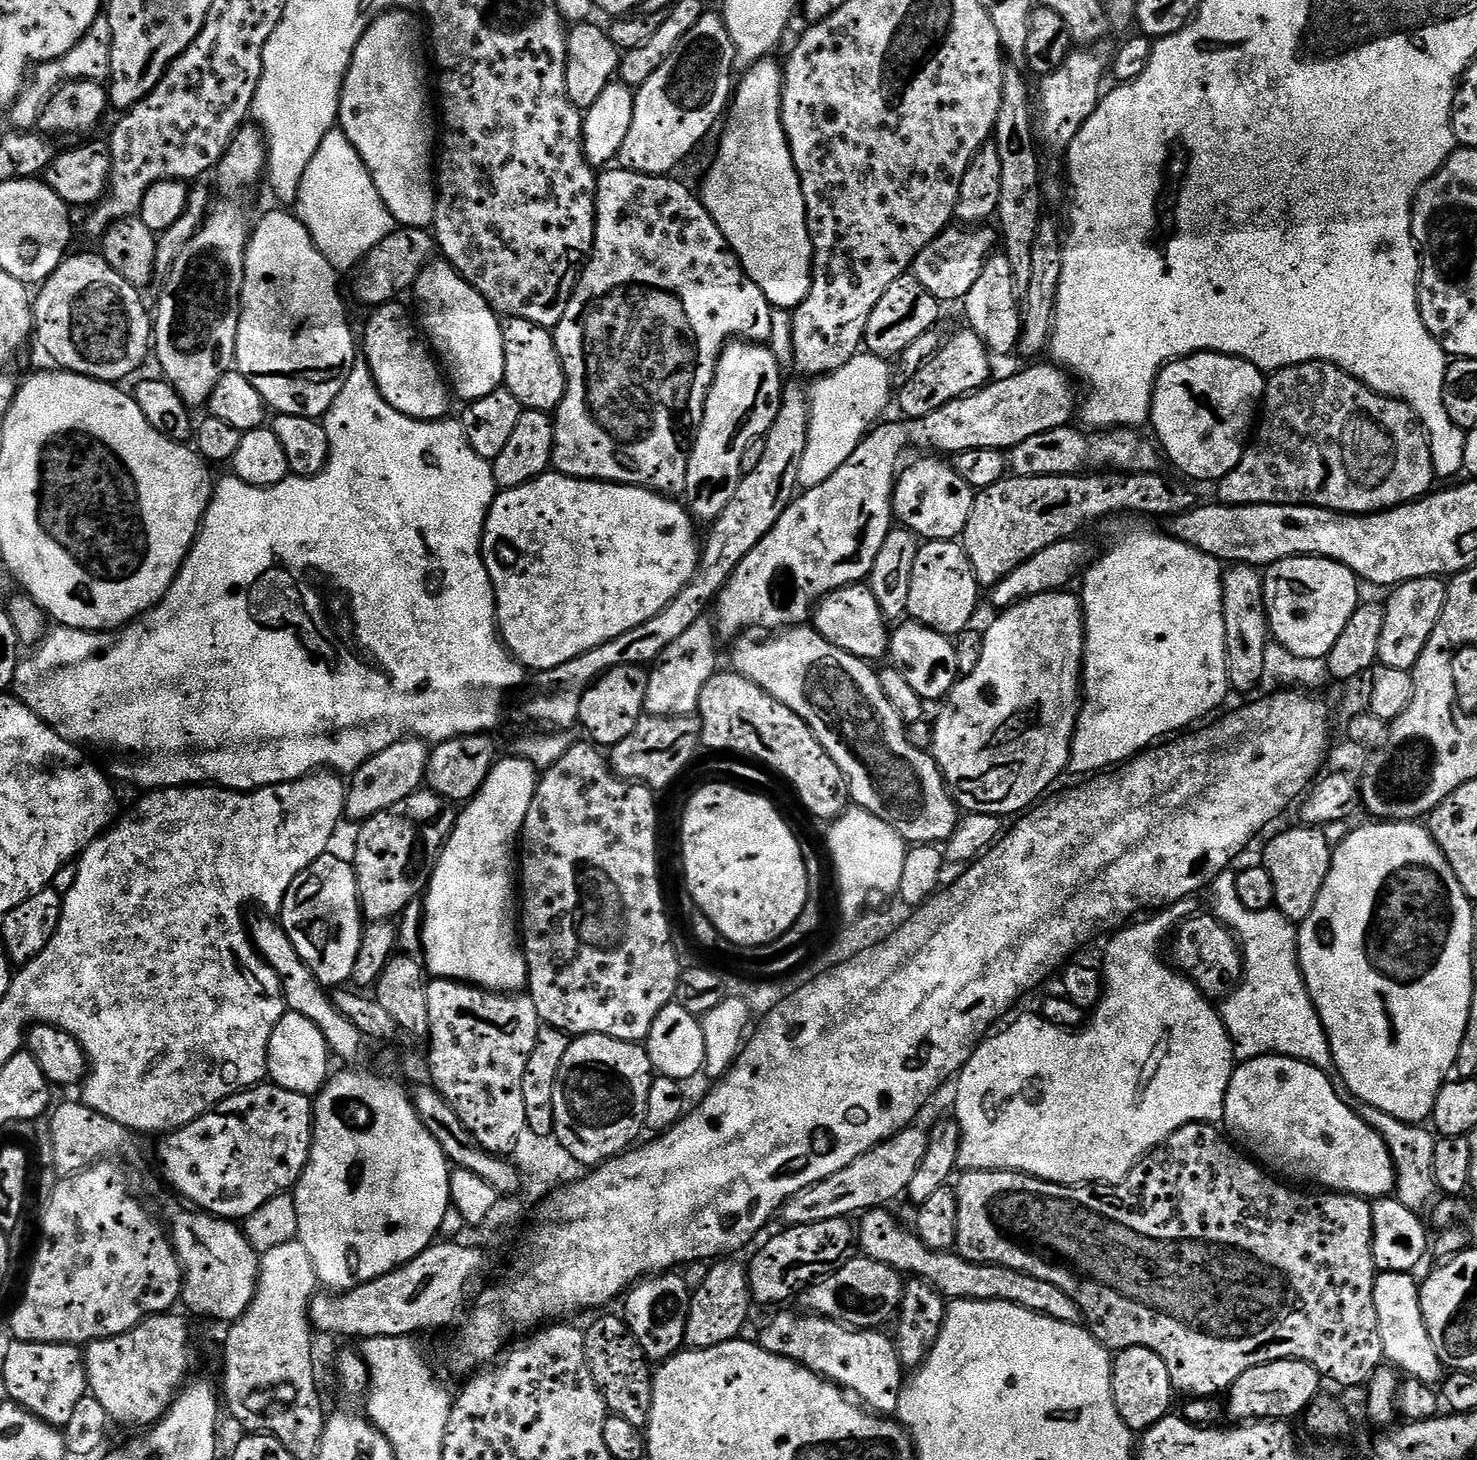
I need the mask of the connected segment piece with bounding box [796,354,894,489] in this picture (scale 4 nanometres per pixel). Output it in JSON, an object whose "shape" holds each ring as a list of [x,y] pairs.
{"shape":[[[858,354],[854,358],[850,358],[850,362],[846,362],[846,366],[811,381],[812,389],[809,387],[806,392],[810,405],[808,441],[806,450],[802,454],[802,462],[798,466],[798,478],[796,479],[796,483],[801,489],[813,488],[826,482],[826,478],[830,478],[830,474],[834,474],[838,470],[838,466],[842,466],[842,462],[846,462],[846,458],[850,458],[850,454],[854,454],[854,450],[864,441],[864,437],[868,435],[873,425],[883,417],[880,415],[883,414],[888,399],[891,396],[893,399],[894,396],[894,388],[892,392],[894,368],[893,365],[891,368],[888,364],[891,363],[885,357]]]}

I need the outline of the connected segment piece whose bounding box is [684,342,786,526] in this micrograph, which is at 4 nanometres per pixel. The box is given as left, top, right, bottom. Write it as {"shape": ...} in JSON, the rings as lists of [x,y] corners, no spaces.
{"shape":[[[729,342],[716,367],[716,377],[708,391],[704,417],[698,425],[688,454],[688,473],[684,492],[686,507],[693,521],[711,525],[722,510],[730,506],[730,498],[740,485],[742,454],[760,437],[765,437],[778,418],[780,402],[786,387],[780,381],[781,361],[771,347],[760,342]]]}

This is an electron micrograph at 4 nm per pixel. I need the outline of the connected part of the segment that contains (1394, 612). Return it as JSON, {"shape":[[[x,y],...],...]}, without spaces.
{"shape":[[[1435,576],[1414,578],[1410,582],[1395,585],[1391,589],[1392,597],[1384,604],[1382,638],[1378,638],[1379,663],[1390,666],[1394,670],[1406,670],[1407,672],[1415,668],[1442,614],[1447,593],[1445,581]]]}

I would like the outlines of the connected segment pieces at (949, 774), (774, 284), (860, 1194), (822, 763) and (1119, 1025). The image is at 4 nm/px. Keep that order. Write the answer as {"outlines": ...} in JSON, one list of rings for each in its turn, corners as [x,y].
{"outlines":[[[[1061,590],[1038,594],[1003,609],[997,615],[1000,617],[983,629],[984,645],[978,666],[972,673],[961,675],[939,705],[930,755],[944,775],[957,809],[968,814],[1015,817],[1031,809],[1049,791],[1047,788],[1069,771],[1084,675],[1084,609],[1070,593]]],[[[765,58],[763,60],[757,60],[755,64],[752,65],[751,68],[747,69],[743,73],[744,76],[741,78],[739,77],[738,83],[735,85],[734,88],[734,95],[730,101],[730,111],[727,113],[726,116],[726,123],[723,125],[724,128],[724,137],[720,140],[720,150],[716,154],[716,161],[712,164],[712,169],[708,172],[708,177],[704,180],[704,192],[702,191],[702,199],[704,201],[704,208],[712,215],[714,218],[714,222],[717,226],[720,227],[722,230],[722,234],[726,238],[726,242],[732,247],[732,253],[734,253],[737,258],[740,260],[740,265],[744,267],[746,270],[746,274],[748,277],[752,279],[754,282],[754,286],[758,286],[758,290],[762,290],[762,294],[766,294],[766,298],[768,299],[769,304],[772,305],[773,309],[776,310],[794,310],[797,308],[802,301],[806,298],[806,294],[810,294],[810,286],[812,285],[812,239],[808,236],[808,219],[806,218],[806,202],[804,201],[804,195],[802,194],[802,186],[800,185],[800,175],[796,172],[796,167],[794,166],[794,158],[792,157],[792,151],[790,150],[790,146],[788,145],[788,136],[784,133],[784,123],[782,122],[782,96],[784,94],[784,69],[778,63],[775,64],[775,59],[772,58]]],[[[916,1127],[903,1128],[891,1140],[886,1140],[866,1154],[854,1158],[854,1162],[838,1170],[838,1174],[830,1174],[830,1178],[790,1197],[780,1209],[779,1219],[784,1219],[783,1223],[793,1228],[803,1224],[826,1222],[839,1216],[852,1218],[869,1212],[872,1208],[891,1205],[891,1200],[903,1197],[910,1182],[914,1182],[914,1174],[918,1174],[918,1166],[922,1166],[922,1160],[926,1158],[928,1132]]],[[[734,670],[727,671],[717,671],[716,675],[710,678],[710,682],[706,682],[706,686],[702,690],[698,709],[701,745],[705,749],[708,747],[713,748],[716,752],[724,752],[720,754],[735,754],[740,758],[751,758],[761,765],[766,764],[792,783],[793,788],[800,795],[801,802],[818,819],[825,820],[825,822],[835,820],[841,812],[849,807],[850,801],[848,783],[844,780],[842,770],[838,770],[838,766],[834,766],[834,758],[830,758],[830,754],[826,754],[826,750],[822,750],[822,746],[818,742],[818,738],[814,738],[810,726],[806,726],[806,722],[802,722],[802,718],[796,712],[782,706],[782,702],[778,702],[770,694],[766,694],[766,690],[762,690],[745,676],[739,676]]],[[[1179,900],[1178,903],[1157,911],[1153,920],[1144,920],[1141,924],[1124,926],[1111,937],[1108,944],[1108,957],[1102,963],[1104,973],[1104,999],[1096,1005],[1090,1019],[1079,1030],[1059,1028],[1044,1020],[1040,1014],[1024,1016],[1016,1020],[1005,1032],[997,1031],[989,1035],[974,1050],[966,1066],[955,1077],[956,1113],[954,1119],[960,1126],[960,1153],[958,1165],[964,1172],[1025,1172],[1039,1180],[1048,1180],[1051,1184],[1079,1186],[1096,1181],[1102,1184],[1114,1184],[1125,1180],[1132,1168],[1143,1160],[1149,1152],[1155,1152],[1161,1144],[1166,1143],[1170,1134],[1174,1134],[1187,1124],[1219,1125],[1224,1118],[1226,1090],[1237,1063],[1232,1052],[1232,1039],[1220,1016],[1217,1005],[1205,998],[1204,993],[1188,981],[1171,963],[1160,961],[1160,947],[1165,947],[1170,933],[1181,922],[1193,915],[1193,901]]]]}

